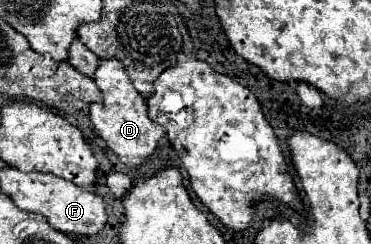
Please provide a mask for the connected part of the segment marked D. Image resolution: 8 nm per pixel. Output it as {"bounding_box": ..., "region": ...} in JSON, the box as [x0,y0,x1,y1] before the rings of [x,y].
{"bounding_box":[90,58,164,166],"region":[[[110,58],[110,60],[100,60],[100,66],[94,74],[94,82],[96,86],[102,90],[104,94],[104,102],[102,104],[92,104],[90,106],[90,122],[94,126],[94,130],[98,132],[98,136],[106,142],[106,146],[128,166],[140,166],[144,160],[148,160],[154,150],[158,148],[160,138],[164,138],[164,128],[154,124],[148,118],[148,106],[146,100],[136,92],[136,88],[132,86],[124,66],[120,60]]]}

